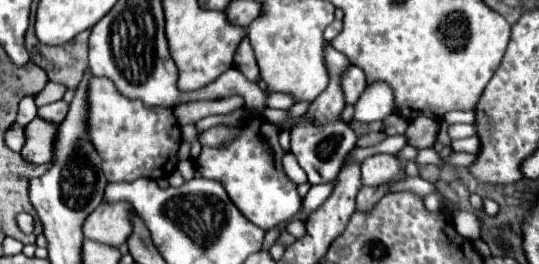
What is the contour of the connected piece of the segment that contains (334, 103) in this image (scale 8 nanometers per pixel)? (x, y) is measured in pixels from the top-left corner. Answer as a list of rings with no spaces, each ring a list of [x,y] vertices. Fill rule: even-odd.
[[[330,43],[324,47],[324,61],[328,65],[328,87],[320,97],[316,97],[308,107],[308,119],[302,119],[296,123],[296,127],[290,129],[290,153],[296,157],[298,165],[308,175],[310,185],[316,183],[328,183],[334,181],[342,169],[344,157],[356,147],[356,133],[342,121],[338,121],[342,109],[344,109],[344,97],[340,89],[340,73],[350,65],[344,55],[340,55]]]

